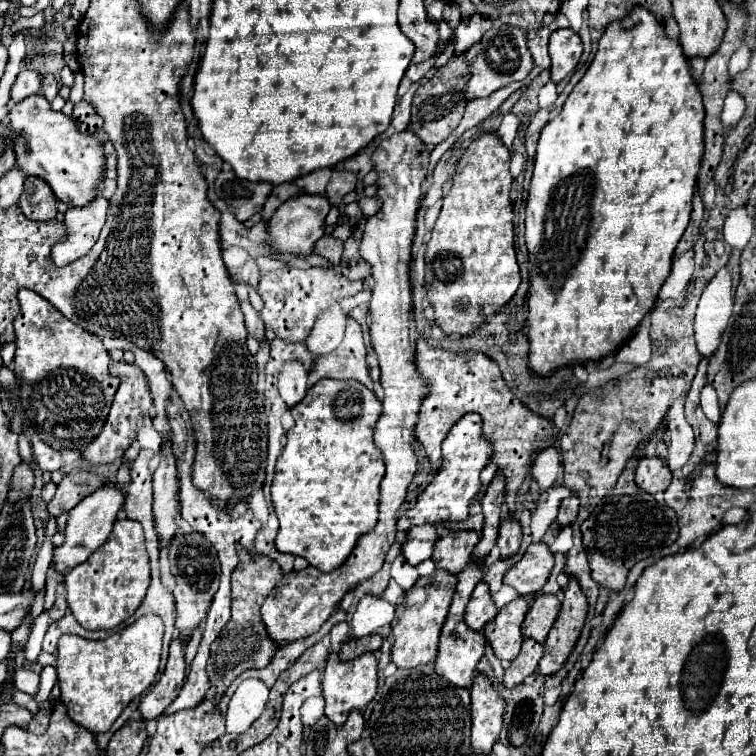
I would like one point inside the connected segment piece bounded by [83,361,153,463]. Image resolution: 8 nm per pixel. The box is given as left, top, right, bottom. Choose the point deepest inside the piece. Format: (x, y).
(130, 410)

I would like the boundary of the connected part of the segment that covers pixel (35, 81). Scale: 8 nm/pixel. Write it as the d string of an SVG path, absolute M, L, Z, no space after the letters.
M23 69L13 83L13 103L19 103L21 99L25 99L29 95L35 95L39 91L41 91L39 73L33 71L33 69Z

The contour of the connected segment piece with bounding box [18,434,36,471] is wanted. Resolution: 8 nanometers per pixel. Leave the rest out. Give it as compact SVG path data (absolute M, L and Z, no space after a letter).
M21 434L18 438L18 448L21 458L28 462L33 471L36 469L36 464L34 463L33 452L31 449L31 444L24 434Z

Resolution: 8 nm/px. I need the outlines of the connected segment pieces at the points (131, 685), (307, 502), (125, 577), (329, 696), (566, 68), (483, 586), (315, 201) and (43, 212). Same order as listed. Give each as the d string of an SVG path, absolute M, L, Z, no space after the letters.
M143 615L133 625L99 641L63 635L57 645L57 679L67 715L93 735L109 731L131 699L141 695L155 681L161 639L163 621L157 615Z
M321 379L315 383L301 405L291 409L295 425L287 433L287 445L277 459L275 479L271 487L273 507L279 517L279 533L275 549L307 559L309 565L323 573L337 569L353 551L353 545L377 523L377 497L379 483L385 475L383 453L373 443L373 429L381 417L381 401L359 381Z
M115 521L107 541L81 565L65 575L67 603L75 619L91 631L113 629L135 613L149 587L149 561L143 529L137 521Z
M329 653L327 667L323 671L323 697L325 697L325 715L335 725L345 723L351 709L365 709L377 693L377 659L373 653L363 653L353 661L341 661L337 653Z
M557 29L549 39L551 55L551 81L559 83L565 79L581 61L583 43L573 29Z
M479 581L469 603L467 603L467 609L465 609L465 623L475 629L475 631L481 631L495 615L497 615L497 607L491 599L491 593L489 593L489 585L485 581Z
M299 195L293 197L289 201L285 201L285 205L281 205L281 209L277 209L277 213L273 215L273 219L269 221L269 235L273 237L271 245L273 249L277 249L281 255L311 255L313 245L319 237L323 237L323 229L325 229L325 217L329 213L331 205L327 201L327 197L323 195Z
M29 175L25 179L25 189L21 193L19 207L23 215L31 221L49 221L57 215L57 197L41 177Z

